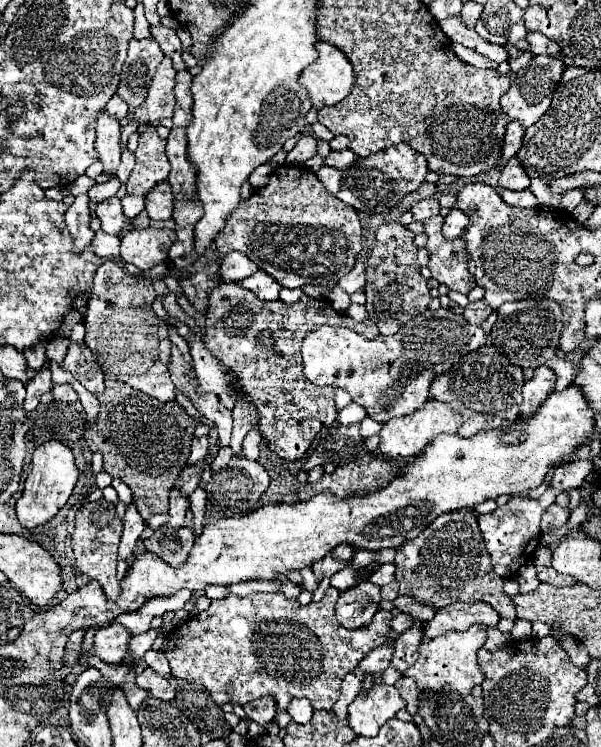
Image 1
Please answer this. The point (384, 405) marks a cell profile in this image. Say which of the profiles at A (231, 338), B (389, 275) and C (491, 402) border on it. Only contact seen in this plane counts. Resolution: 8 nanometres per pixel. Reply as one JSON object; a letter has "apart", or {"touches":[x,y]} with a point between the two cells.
{"A":{"touches":[302,359]},"B":{"touches":[403,326]},"C":{"touches":[453,365]}}

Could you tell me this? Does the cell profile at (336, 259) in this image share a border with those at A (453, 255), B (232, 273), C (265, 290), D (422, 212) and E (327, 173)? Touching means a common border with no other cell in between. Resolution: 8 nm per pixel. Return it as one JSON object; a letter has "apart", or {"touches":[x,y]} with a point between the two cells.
{"A":"apart","B":{"touches":[244,254]},"C":{"touches":[272,276]},"D":"apart","E":{"touches":[324,186]}}

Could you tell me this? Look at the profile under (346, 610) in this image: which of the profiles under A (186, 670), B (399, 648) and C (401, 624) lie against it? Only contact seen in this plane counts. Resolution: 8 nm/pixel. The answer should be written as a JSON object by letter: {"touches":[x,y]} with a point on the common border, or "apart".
{"A":{"touches":[347,626]},"B":"apart","C":"apart"}

